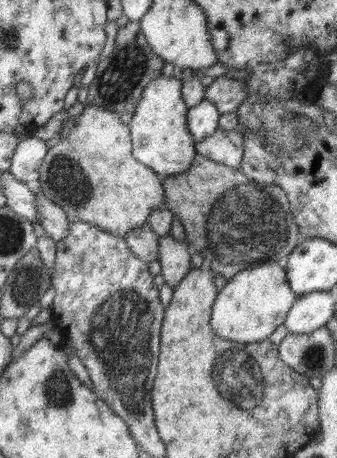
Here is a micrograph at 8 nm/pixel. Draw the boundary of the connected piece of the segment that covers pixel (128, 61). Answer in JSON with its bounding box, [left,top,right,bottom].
[87,21,165,123]

